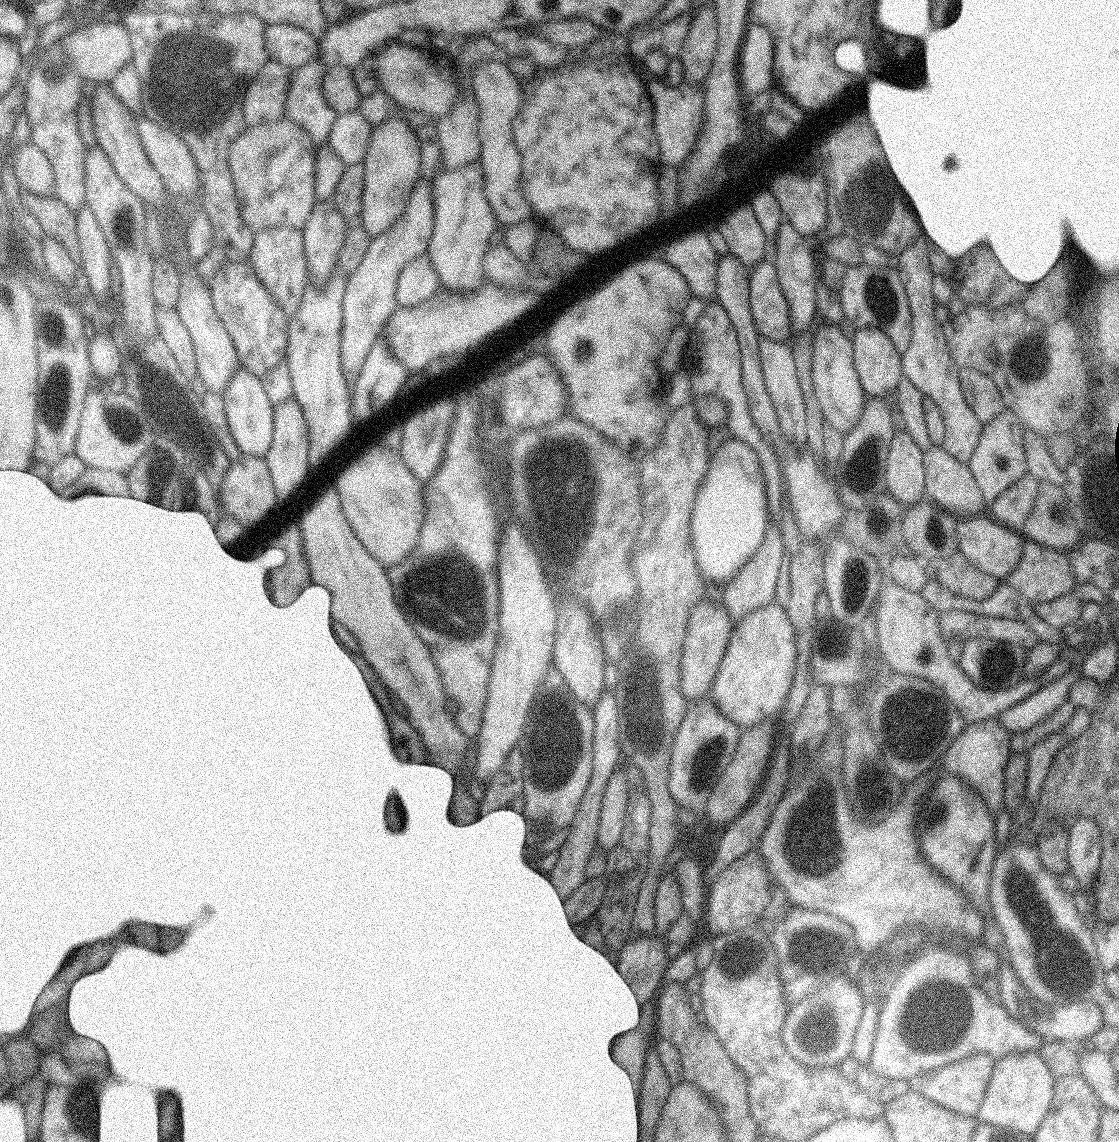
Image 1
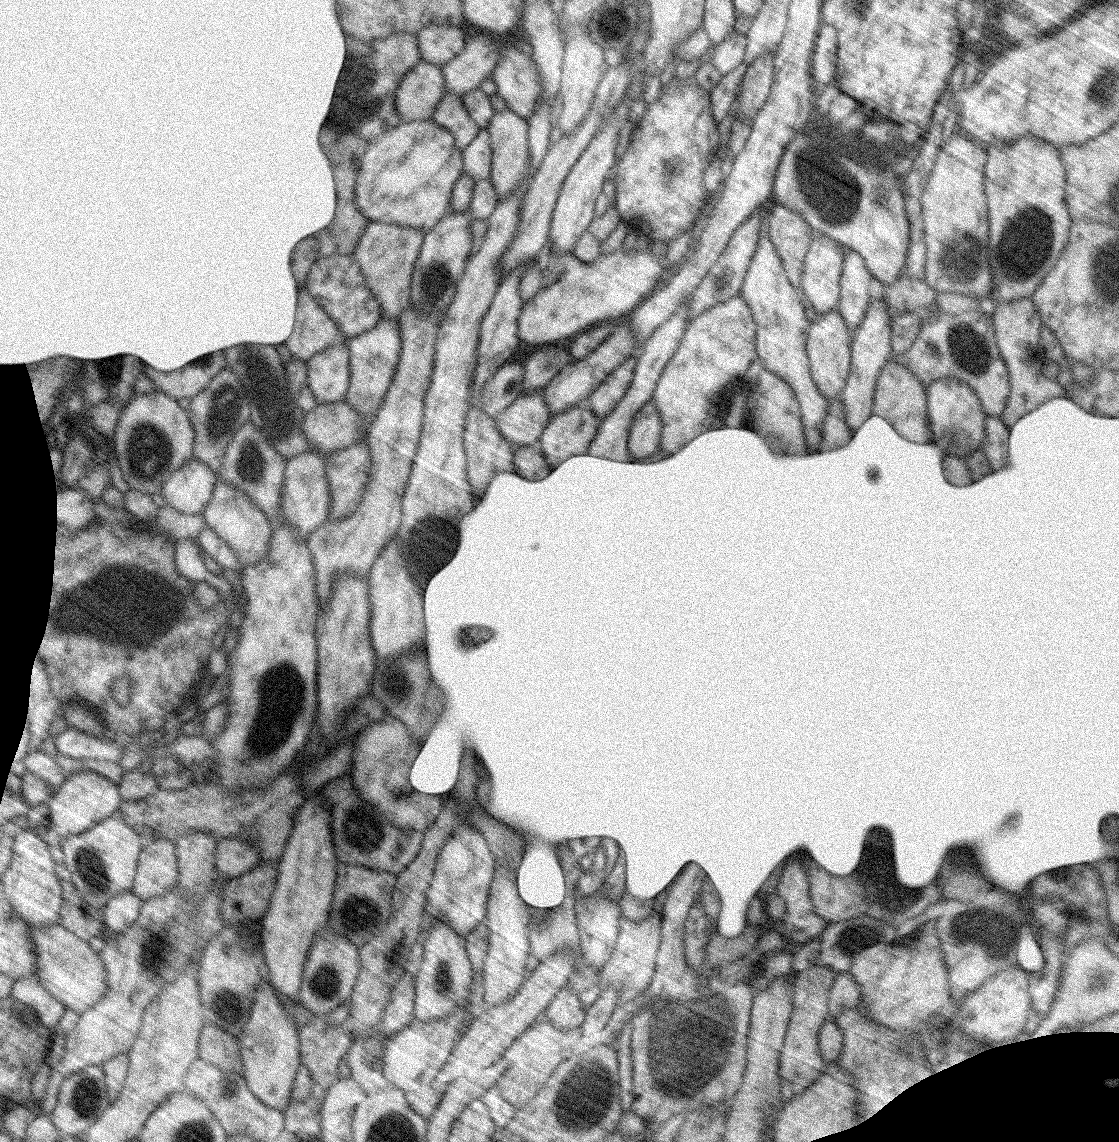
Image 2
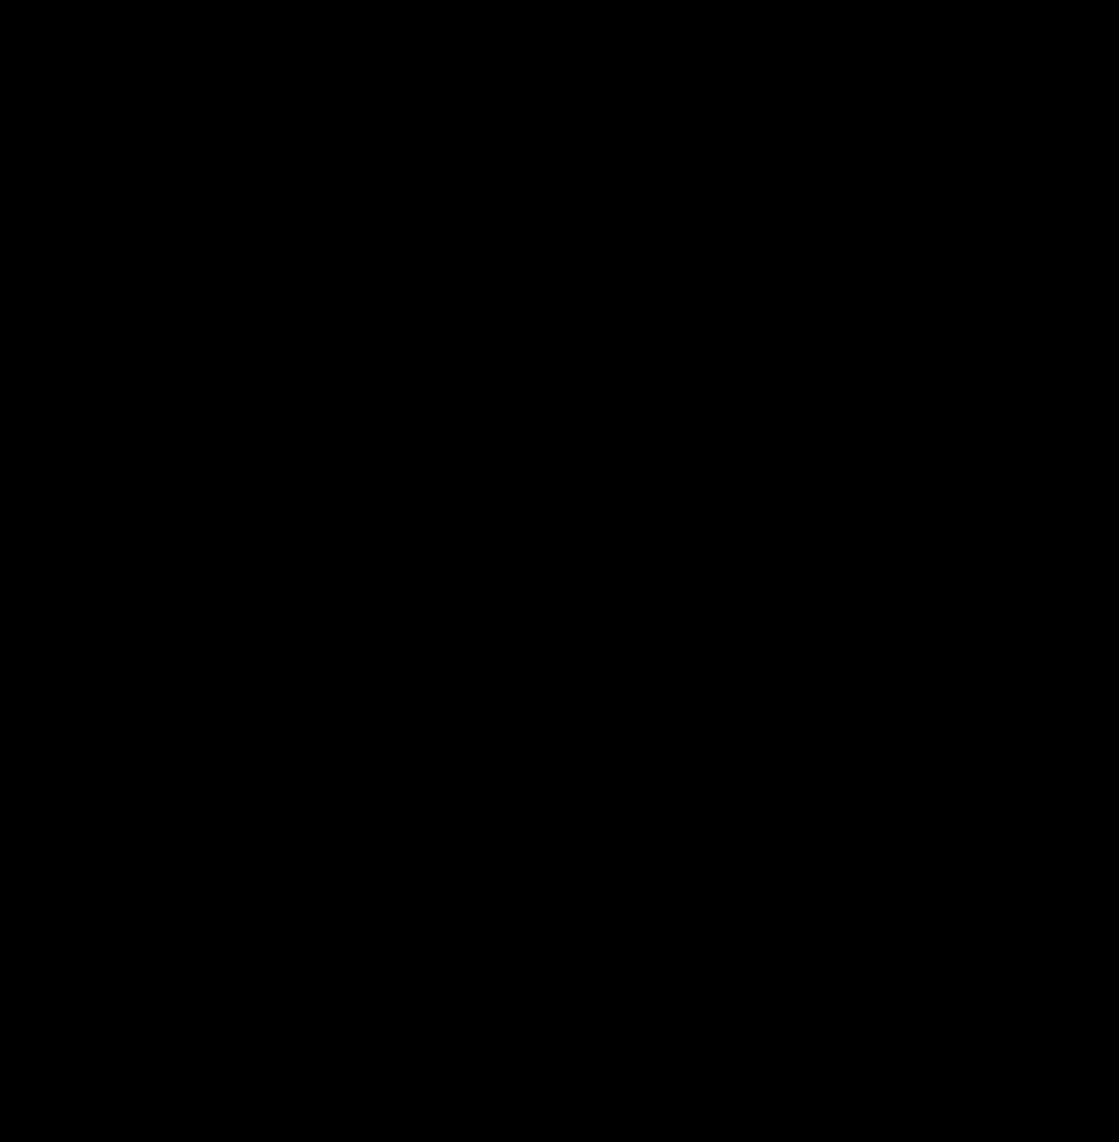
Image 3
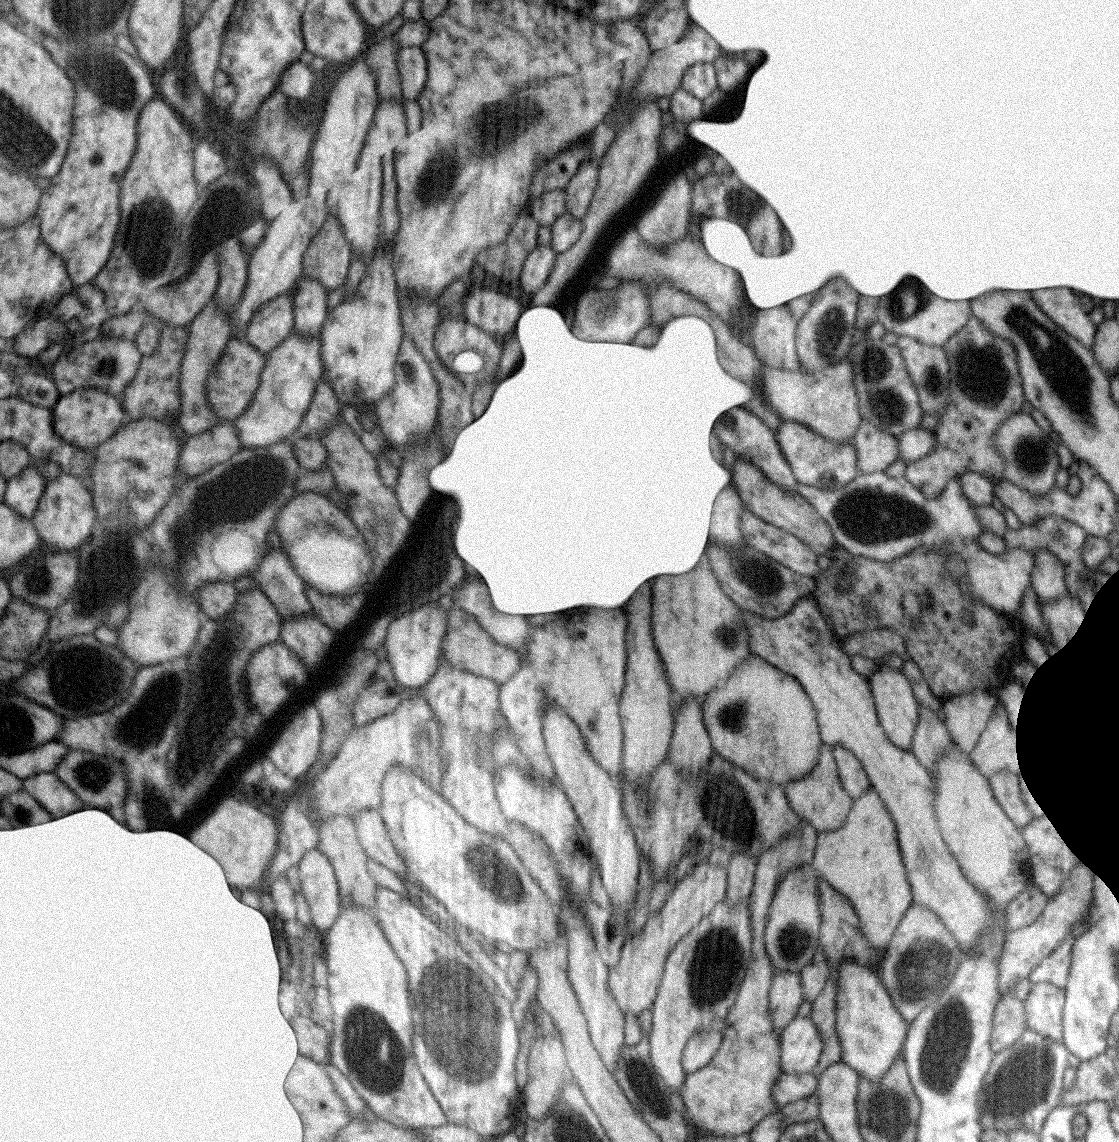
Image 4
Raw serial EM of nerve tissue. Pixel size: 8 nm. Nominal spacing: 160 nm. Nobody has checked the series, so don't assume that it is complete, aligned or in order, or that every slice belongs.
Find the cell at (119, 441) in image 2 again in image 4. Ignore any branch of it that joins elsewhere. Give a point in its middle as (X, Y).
(926, 365)

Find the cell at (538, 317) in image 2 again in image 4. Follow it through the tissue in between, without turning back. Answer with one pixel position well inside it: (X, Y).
(766, 325)

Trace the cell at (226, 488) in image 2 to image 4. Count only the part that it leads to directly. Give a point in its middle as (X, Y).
(823, 400)

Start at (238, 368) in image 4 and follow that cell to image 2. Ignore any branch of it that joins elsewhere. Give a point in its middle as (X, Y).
(829, 354)

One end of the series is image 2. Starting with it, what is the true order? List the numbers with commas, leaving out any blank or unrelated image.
2, 1, 4

